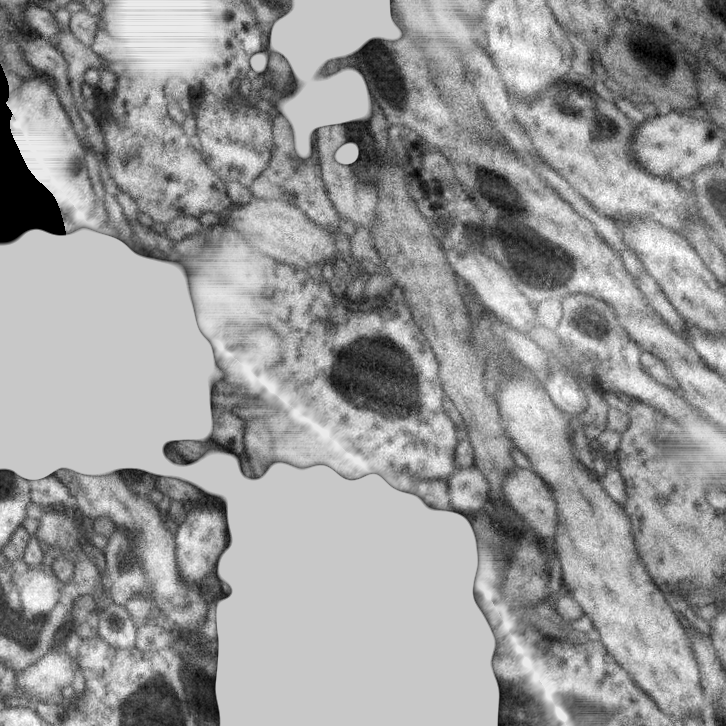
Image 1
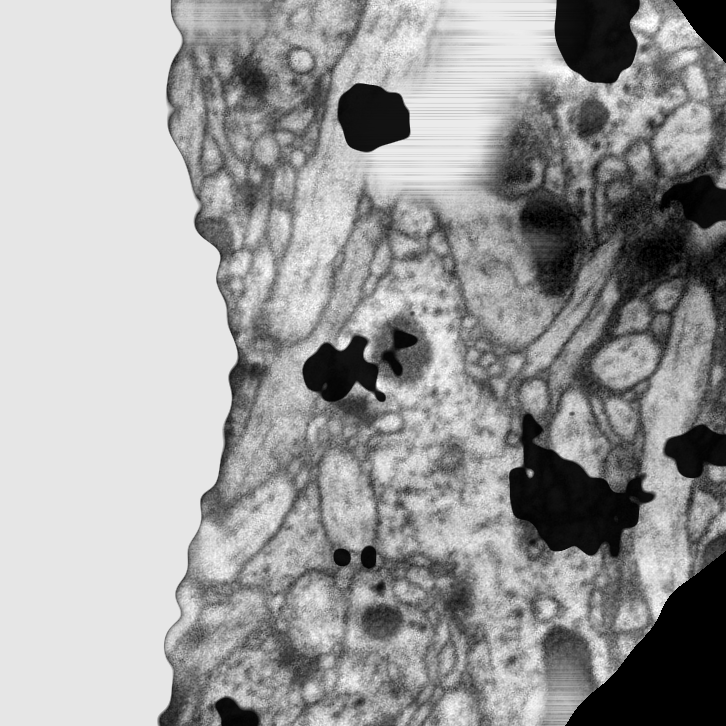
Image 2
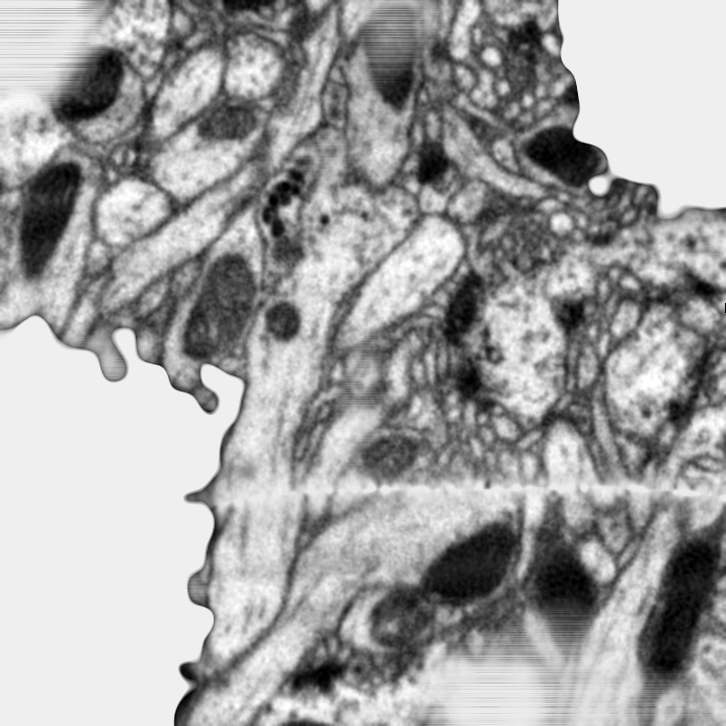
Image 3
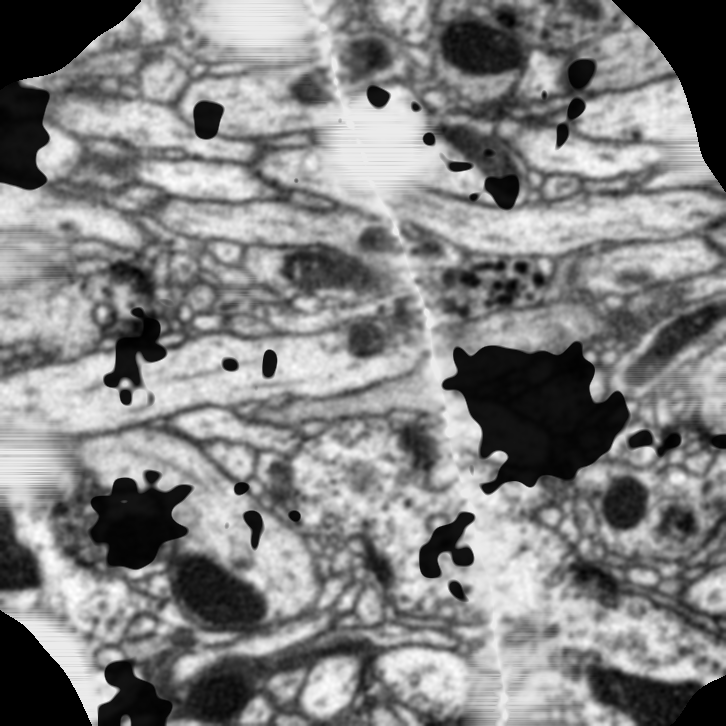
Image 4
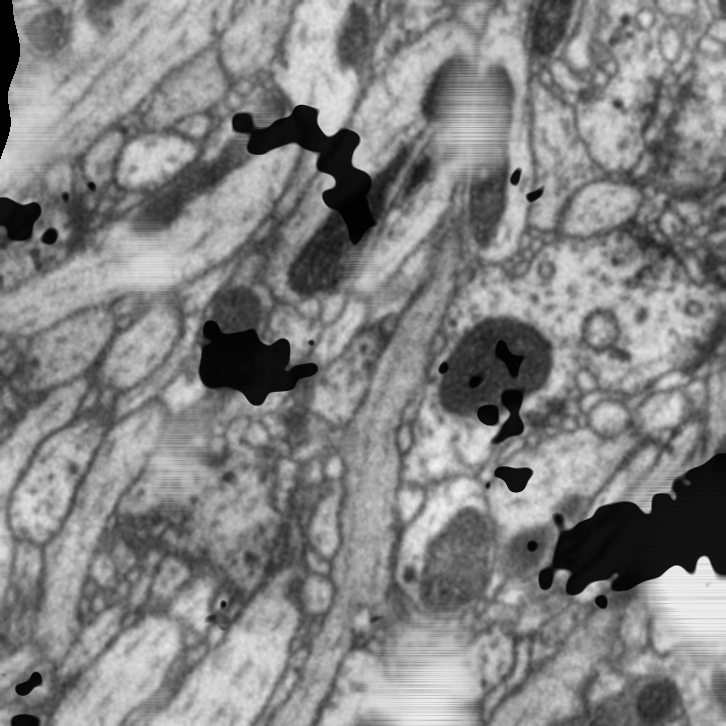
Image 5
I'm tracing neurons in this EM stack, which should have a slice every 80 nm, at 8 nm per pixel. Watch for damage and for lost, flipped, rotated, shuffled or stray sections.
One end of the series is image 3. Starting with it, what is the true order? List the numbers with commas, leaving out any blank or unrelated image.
3, 4, 2, 1, 5

